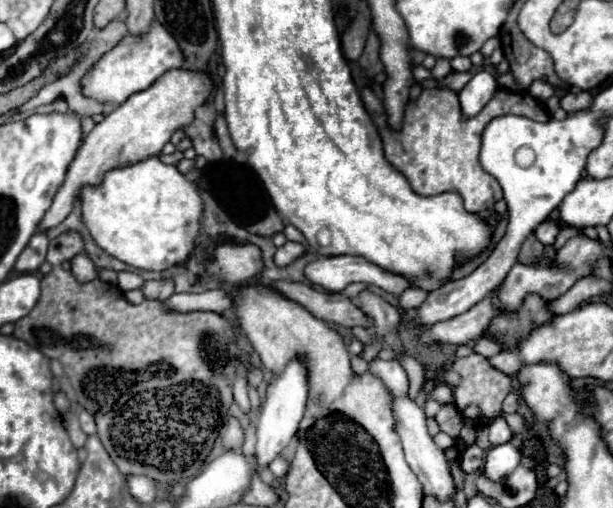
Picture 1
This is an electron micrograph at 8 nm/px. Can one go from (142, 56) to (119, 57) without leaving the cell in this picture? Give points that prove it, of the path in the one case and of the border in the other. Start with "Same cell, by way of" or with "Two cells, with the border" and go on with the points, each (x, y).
Same cell, by way of (129, 46)

